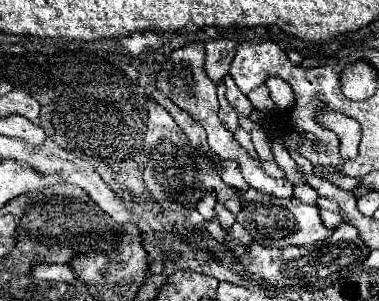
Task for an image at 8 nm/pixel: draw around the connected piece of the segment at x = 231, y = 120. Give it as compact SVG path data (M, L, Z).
M223 82L217 85L217 97L219 100L218 117L224 124L225 128L231 133L234 133L238 126L238 116L234 109L230 106L225 96L226 87Z

